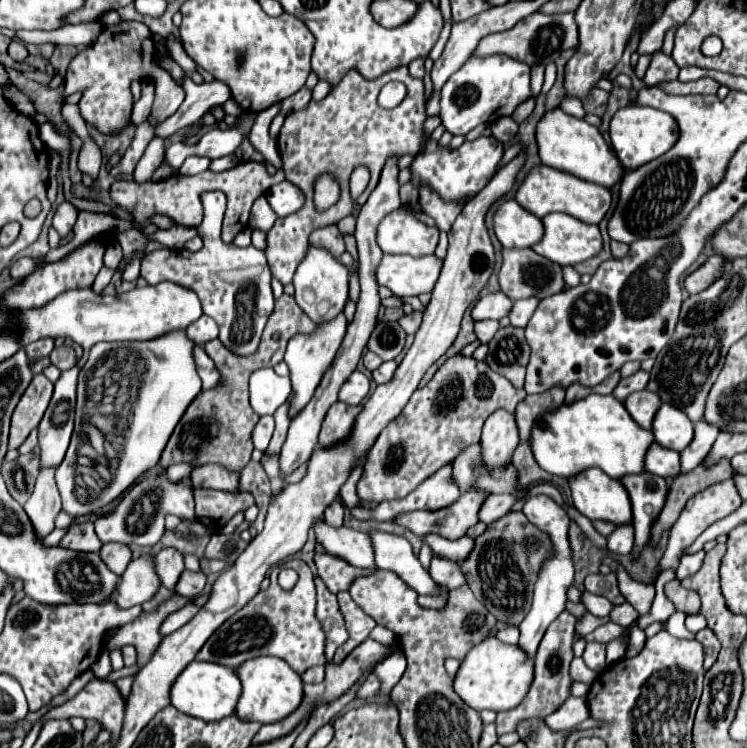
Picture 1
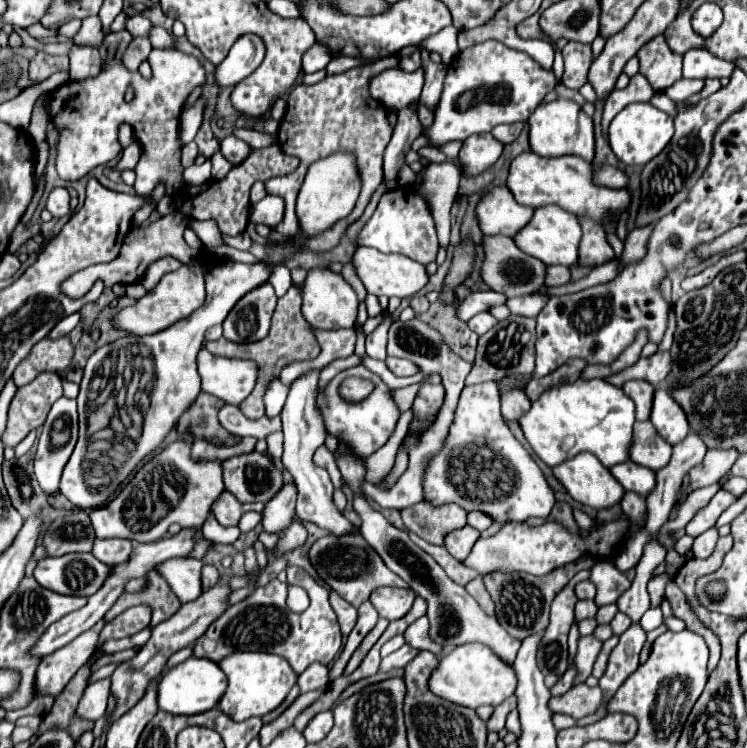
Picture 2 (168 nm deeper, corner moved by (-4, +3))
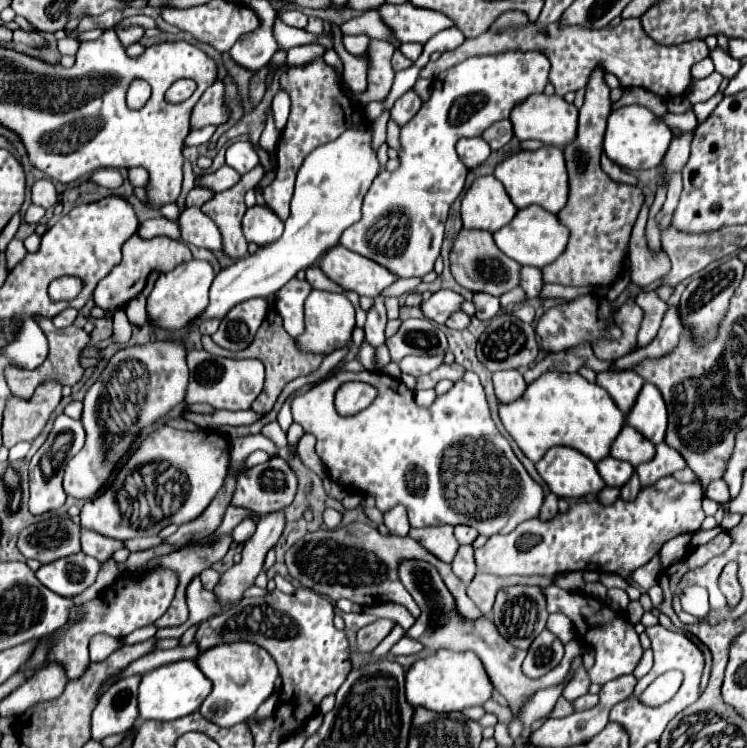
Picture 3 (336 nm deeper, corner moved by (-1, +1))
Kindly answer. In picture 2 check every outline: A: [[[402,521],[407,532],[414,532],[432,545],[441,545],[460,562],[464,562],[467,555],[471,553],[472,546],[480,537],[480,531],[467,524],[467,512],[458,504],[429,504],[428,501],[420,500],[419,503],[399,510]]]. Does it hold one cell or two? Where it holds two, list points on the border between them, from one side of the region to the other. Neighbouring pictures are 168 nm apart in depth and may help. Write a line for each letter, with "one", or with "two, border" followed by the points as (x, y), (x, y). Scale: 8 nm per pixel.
A: two, border (466, 524), (449, 531), (443, 537), (443, 545)

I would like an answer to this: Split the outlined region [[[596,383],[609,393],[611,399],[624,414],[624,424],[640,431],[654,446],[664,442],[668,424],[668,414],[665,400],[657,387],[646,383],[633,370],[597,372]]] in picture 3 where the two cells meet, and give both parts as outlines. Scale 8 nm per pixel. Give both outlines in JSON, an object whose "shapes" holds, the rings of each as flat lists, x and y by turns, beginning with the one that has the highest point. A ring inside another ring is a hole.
{"shapes":[[[633,370,597,372,596,383,609,393,611,399,623,414,633,407,645,381]],[[644,383,633,407,624,414,624,424,640,431,654,446,664,442,668,414,665,400,657,387]]]}

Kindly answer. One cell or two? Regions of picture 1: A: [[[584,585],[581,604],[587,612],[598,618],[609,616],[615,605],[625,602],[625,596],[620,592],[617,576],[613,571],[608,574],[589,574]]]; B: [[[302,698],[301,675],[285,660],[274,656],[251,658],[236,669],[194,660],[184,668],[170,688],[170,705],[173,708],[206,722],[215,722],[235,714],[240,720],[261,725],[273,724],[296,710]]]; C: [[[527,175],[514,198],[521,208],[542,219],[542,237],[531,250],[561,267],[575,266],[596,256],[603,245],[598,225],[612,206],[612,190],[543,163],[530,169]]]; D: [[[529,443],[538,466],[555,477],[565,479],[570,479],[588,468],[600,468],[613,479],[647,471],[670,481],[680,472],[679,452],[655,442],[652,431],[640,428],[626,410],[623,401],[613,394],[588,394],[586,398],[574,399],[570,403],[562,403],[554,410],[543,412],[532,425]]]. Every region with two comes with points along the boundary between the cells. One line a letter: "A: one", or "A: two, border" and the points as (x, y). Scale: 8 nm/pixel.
A: two, border (585, 591), (603, 595), (615, 604)
B: two, border (235, 669), (234, 674), (240, 682), (240, 692), (233, 713)
C: two, border (541, 218), (551, 211), (560, 211), (576, 217), (584, 223), (597, 225)
D: two, border (653, 440), (647, 447), (643, 457), (643, 467), (645, 470)

